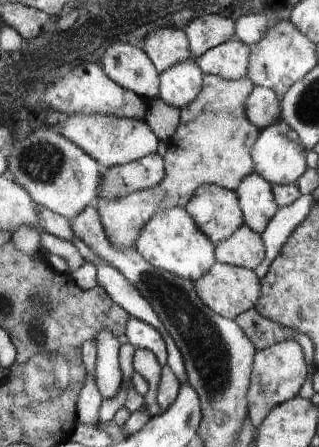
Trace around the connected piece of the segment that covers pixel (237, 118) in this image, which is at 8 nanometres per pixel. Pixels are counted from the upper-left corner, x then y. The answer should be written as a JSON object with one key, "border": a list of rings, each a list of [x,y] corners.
{"border":[[[205,73],[203,78],[203,87],[199,97],[180,110],[180,126],[177,128],[177,133],[168,141],[168,149],[163,157],[166,167],[163,182],[156,188],[136,191],[123,197],[113,199],[99,197],[94,203],[109,241],[119,250],[136,249],[136,241],[145,224],[156,213],[170,207],[186,207],[193,194],[201,186],[218,185],[231,191],[237,191],[244,180],[256,172],[252,153],[262,131],[249,120],[246,112],[247,100],[256,85],[247,76],[231,81],[218,75]]]}

